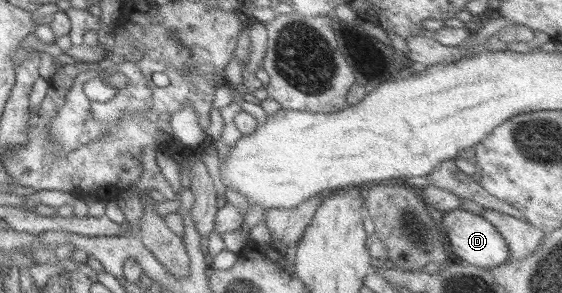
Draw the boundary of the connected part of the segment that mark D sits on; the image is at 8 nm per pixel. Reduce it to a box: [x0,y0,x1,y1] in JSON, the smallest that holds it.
[442,209,510,270]

